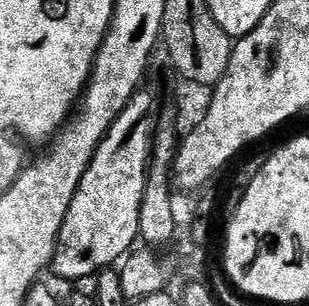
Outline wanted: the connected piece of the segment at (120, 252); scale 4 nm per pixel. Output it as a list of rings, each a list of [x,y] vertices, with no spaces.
[[[134,96],[93,155],[57,239],[57,252],[51,268],[63,279],[96,277],[98,273],[124,261],[133,248],[132,244],[138,243],[141,235],[139,210],[143,206],[143,190],[149,177],[153,140],[147,140],[145,148],[145,144],[131,144],[131,134],[143,128],[143,120],[151,115],[154,108],[155,100],[138,100]]]

